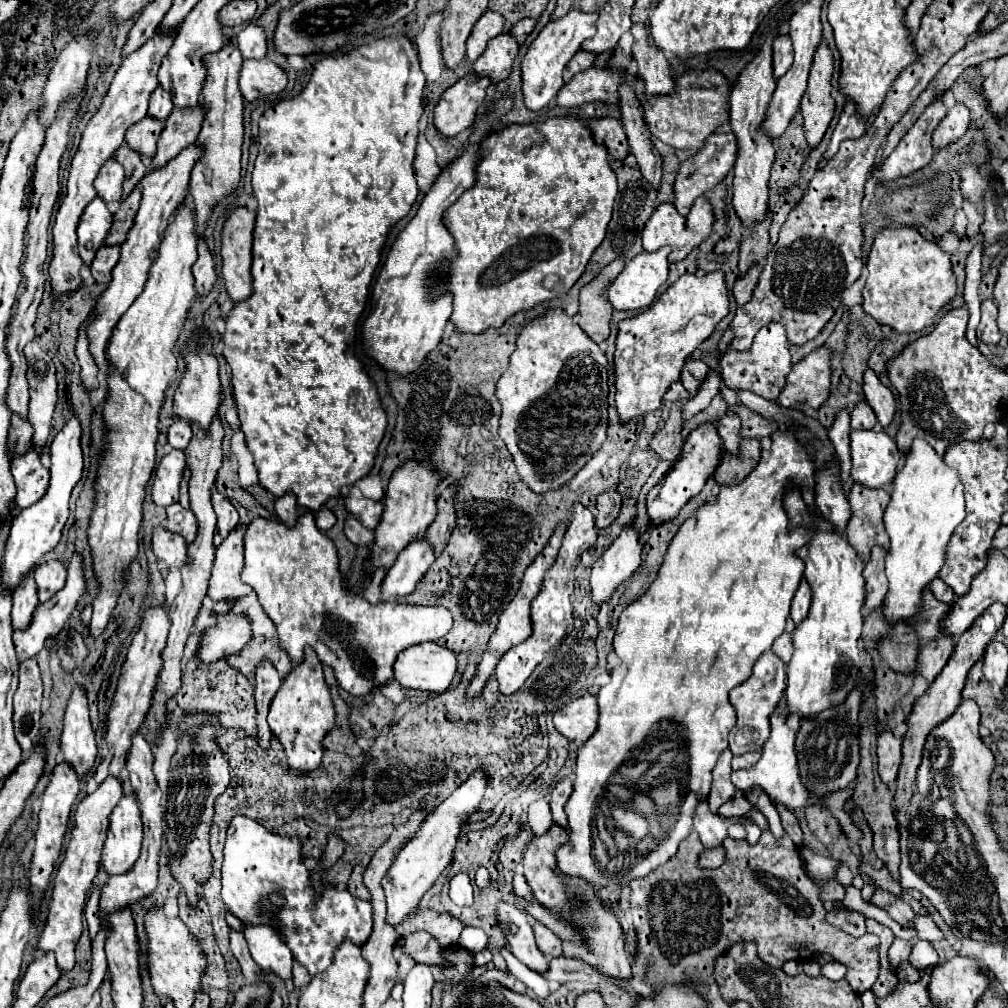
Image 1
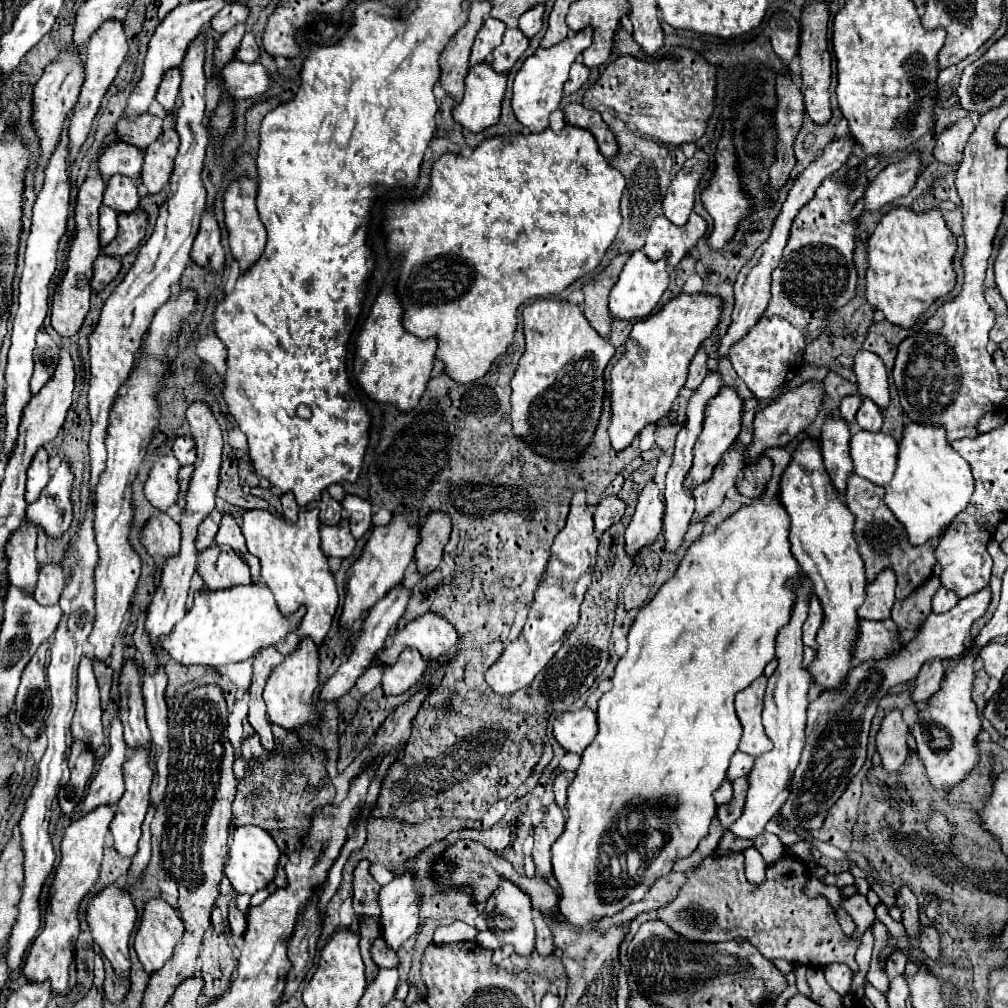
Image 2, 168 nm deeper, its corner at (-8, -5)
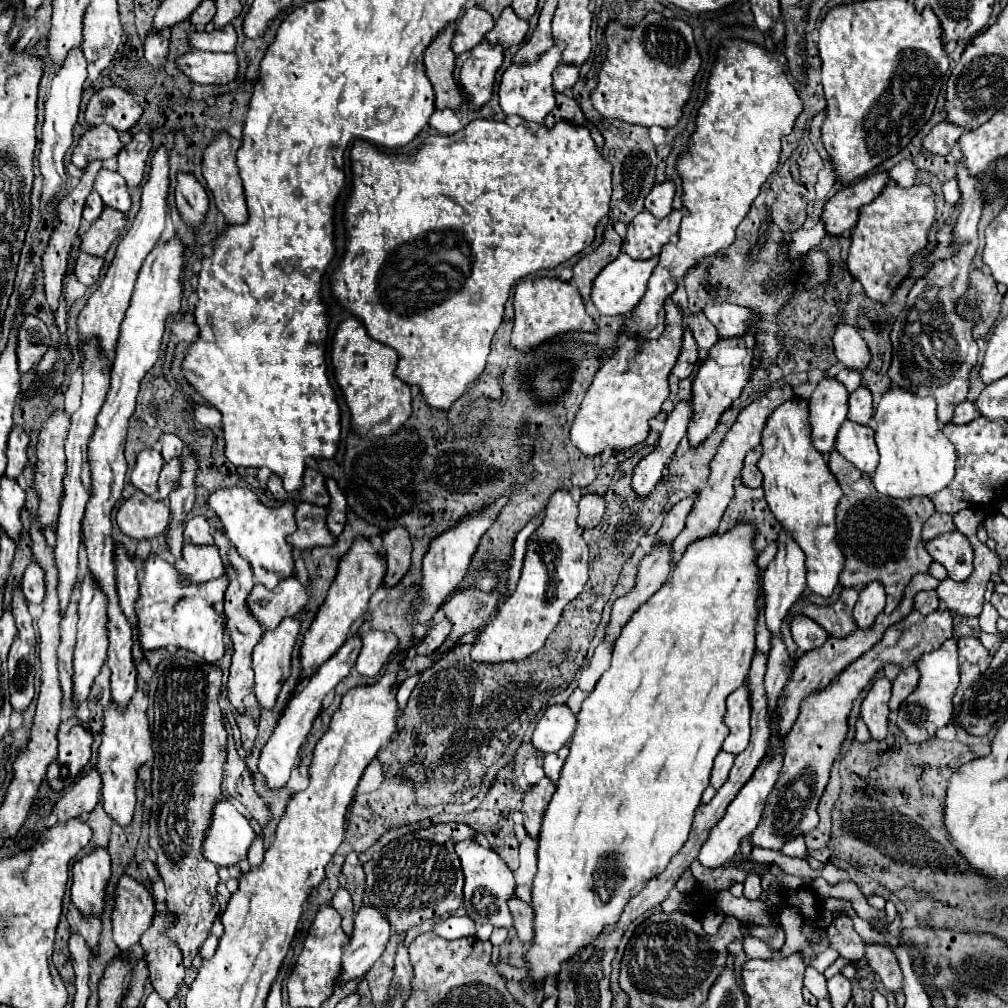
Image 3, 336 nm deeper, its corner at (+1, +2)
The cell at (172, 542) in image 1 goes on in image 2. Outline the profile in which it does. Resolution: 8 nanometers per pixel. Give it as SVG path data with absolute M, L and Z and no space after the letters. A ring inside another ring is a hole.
M159 513L147 521L143 545L151 557L169 559L181 549L181 529L167 513Z

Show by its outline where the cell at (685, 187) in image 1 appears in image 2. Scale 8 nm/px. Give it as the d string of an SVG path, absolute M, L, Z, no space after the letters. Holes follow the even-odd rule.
M685 161L683 169L671 181L667 195L663 199L663 213L675 225L685 225L693 211L693 197L701 181L701 173L695 173L693 161Z

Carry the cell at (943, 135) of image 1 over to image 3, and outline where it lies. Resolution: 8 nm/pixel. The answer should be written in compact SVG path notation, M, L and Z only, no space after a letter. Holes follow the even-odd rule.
M940 122L936 124L930 134L924 138L924 148L932 154L940 154L946 156L950 154L952 146L958 142L958 138L962 136L962 128L956 124L948 124L948 122Z

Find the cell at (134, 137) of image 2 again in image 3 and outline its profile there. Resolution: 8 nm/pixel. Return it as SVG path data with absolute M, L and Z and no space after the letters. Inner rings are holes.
M110 86L96 90L86 106L84 120L90 126L110 124L116 130L124 132L132 128L142 116L142 106L122 88Z

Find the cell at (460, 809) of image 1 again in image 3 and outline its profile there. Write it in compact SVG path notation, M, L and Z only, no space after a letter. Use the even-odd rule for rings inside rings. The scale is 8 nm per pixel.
M362 906L354 920L352 936L344 946L344 970L340 970L340 982L336 986L346 984L350 980L362 978L372 964L382 956L386 942L390 936L388 920L372 906Z

